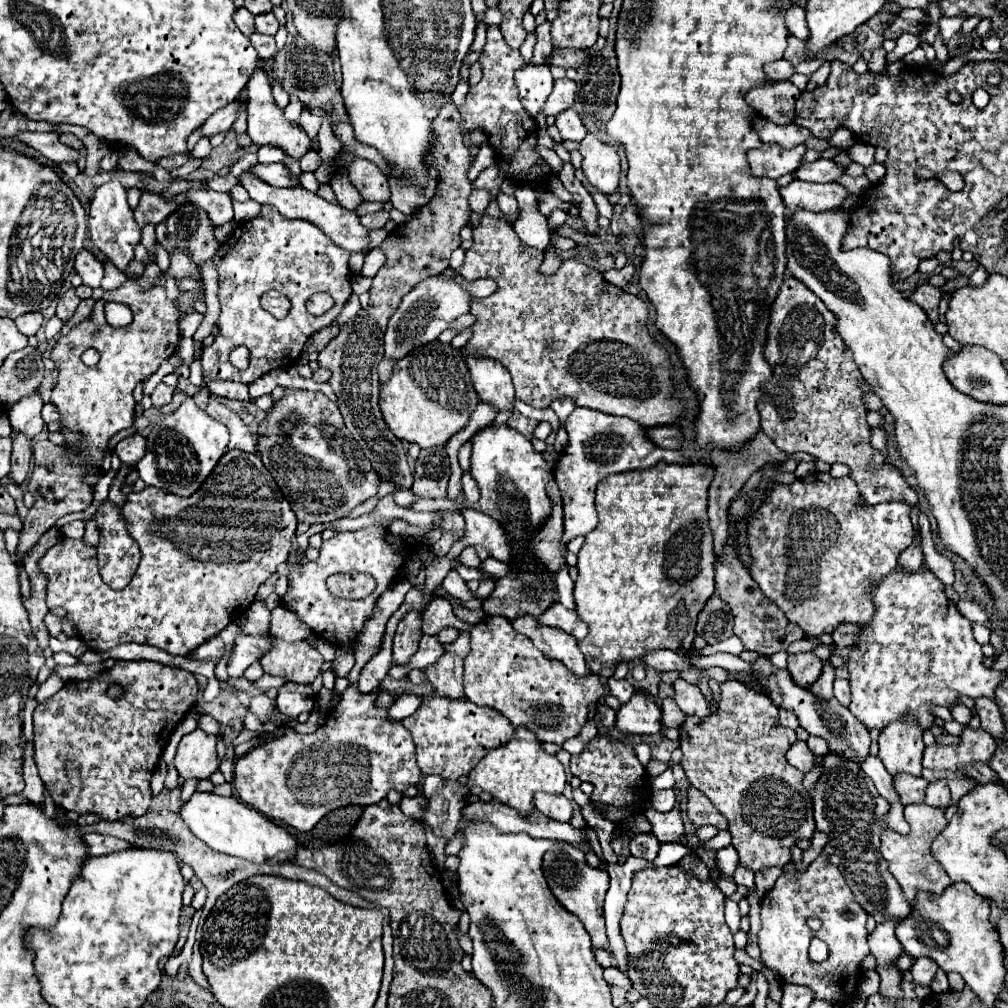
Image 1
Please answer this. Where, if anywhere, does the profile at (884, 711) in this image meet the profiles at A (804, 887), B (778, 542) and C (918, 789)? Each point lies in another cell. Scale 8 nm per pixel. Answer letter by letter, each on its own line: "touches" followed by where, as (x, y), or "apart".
A: apart
B: touches (871, 598)
C: apart

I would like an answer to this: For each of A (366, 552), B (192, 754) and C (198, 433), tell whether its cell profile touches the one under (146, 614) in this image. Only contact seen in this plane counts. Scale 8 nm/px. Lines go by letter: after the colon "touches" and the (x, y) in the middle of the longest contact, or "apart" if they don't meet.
A: touches (288, 555)
B: apart
C: touches (193, 492)

